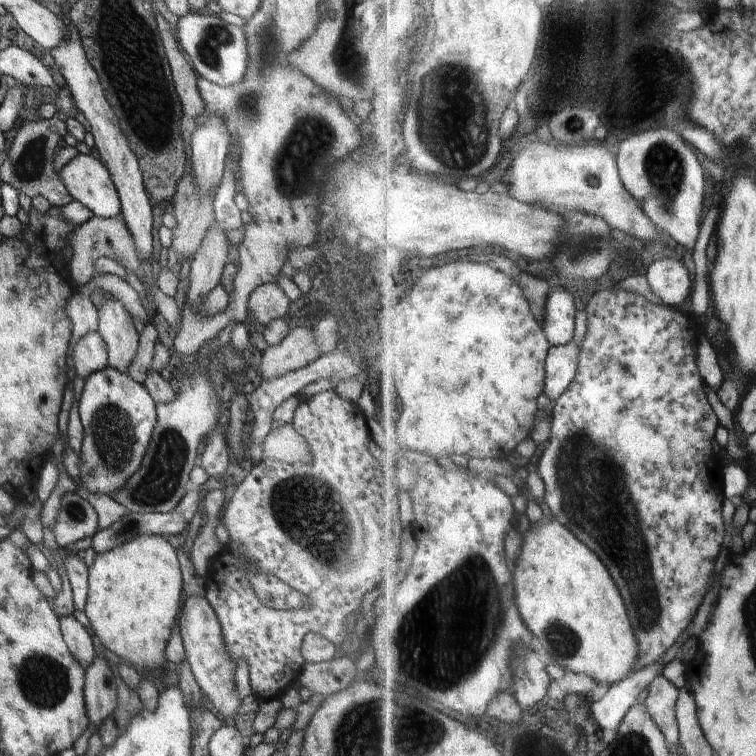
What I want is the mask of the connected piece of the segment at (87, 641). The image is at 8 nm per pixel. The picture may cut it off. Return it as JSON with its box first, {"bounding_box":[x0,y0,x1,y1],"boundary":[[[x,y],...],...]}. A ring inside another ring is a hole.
{"bounding_box":[59,614,96,670],"boundary":[[[70,614],[62,616],[59,622],[64,642],[70,650],[70,654],[86,670],[96,660],[90,629],[84,627],[74,615]]]}

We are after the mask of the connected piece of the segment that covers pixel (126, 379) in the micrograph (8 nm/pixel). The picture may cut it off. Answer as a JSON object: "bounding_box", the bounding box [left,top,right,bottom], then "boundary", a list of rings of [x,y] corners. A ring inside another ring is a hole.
{"bounding_box":[78,368,156,494],"boundary":[[[114,368],[93,372],[86,382],[78,408],[83,426],[80,482],[93,494],[116,492],[140,468],[156,426],[156,403],[143,384]]]}

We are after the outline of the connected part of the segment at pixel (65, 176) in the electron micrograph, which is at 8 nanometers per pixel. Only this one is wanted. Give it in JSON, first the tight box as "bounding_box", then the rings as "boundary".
{"bounding_box":[59,153,121,217],"boundary":[[[79,153],[59,172],[62,184],[74,201],[84,204],[97,217],[121,214],[120,199],[110,173],[96,154]]]}

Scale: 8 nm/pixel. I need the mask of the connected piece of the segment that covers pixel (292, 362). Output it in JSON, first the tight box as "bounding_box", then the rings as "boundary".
{"bounding_box":[252,327,321,385],"boundary":[[[296,327],[289,329],[288,336],[280,344],[268,346],[261,356],[261,375],[253,378],[252,385],[276,380],[286,372],[308,366],[321,355],[312,328]]]}

